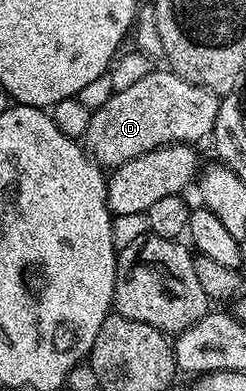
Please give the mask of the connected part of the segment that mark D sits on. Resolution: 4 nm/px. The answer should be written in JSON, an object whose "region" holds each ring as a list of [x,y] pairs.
{"region":[[[152,70],[144,78],[135,82],[121,92],[112,92],[109,100],[99,109],[93,111],[90,118],[90,130],[86,130],[82,141],[83,147],[97,164],[111,170],[120,164],[130,162],[150,150],[165,148],[167,144],[199,145],[199,140],[207,141],[212,135],[214,118],[222,111],[221,97],[215,96],[210,90],[202,86],[194,86],[186,82],[177,72],[171,70]]]}

